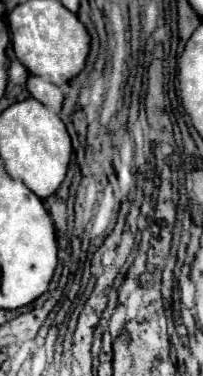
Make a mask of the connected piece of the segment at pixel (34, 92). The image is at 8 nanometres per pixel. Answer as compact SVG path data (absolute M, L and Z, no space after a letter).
M29 76L27 80L27 90L33 98L37 98L43 106L47 106L53 112L61 112L63 106L63 92L59 86L55 86L53 82L41 78L41 76Z

